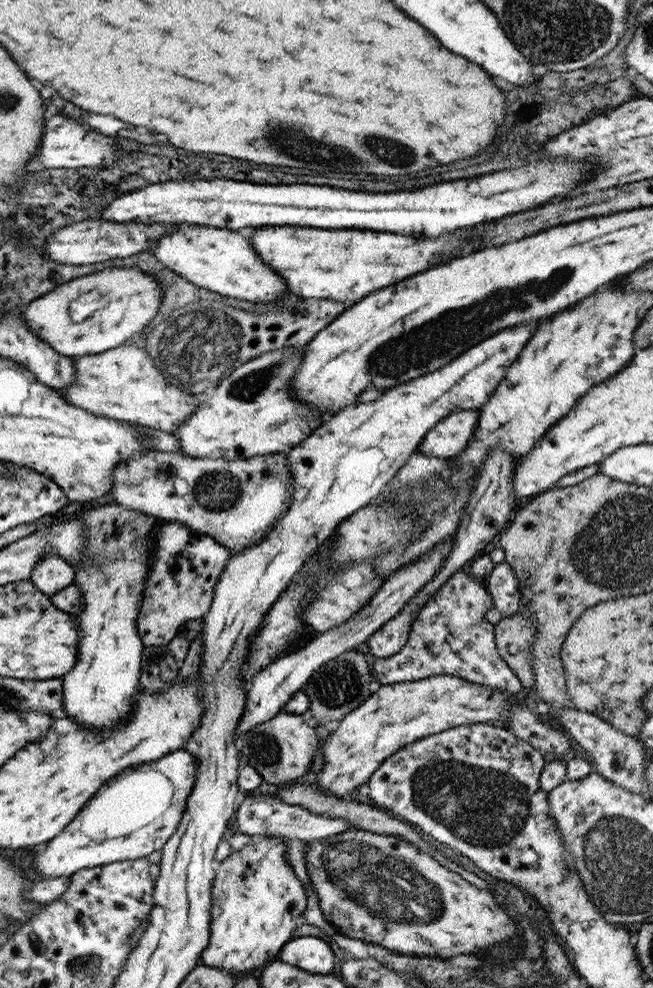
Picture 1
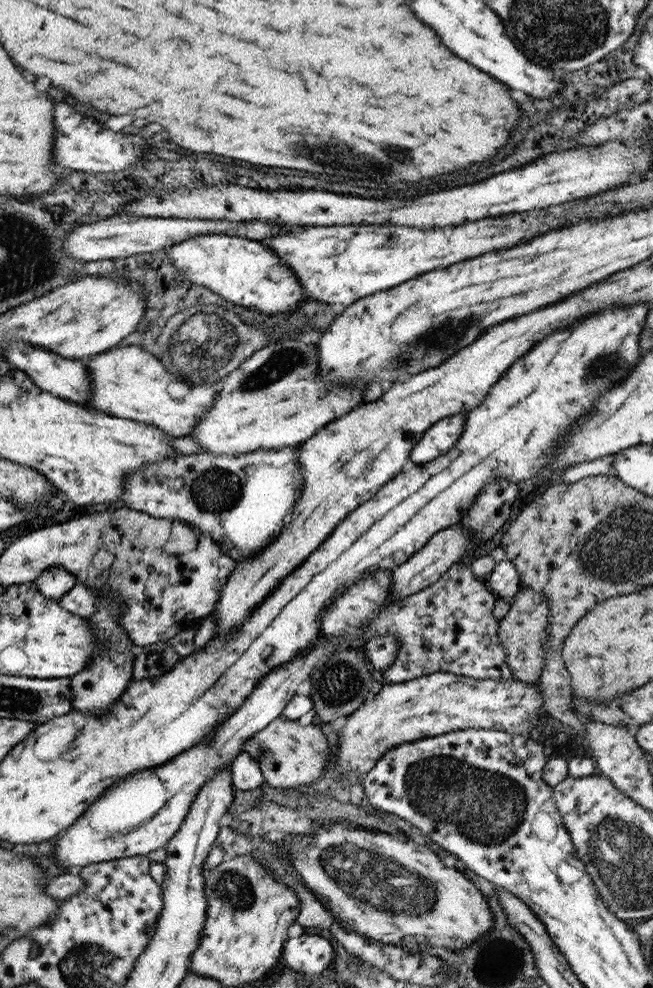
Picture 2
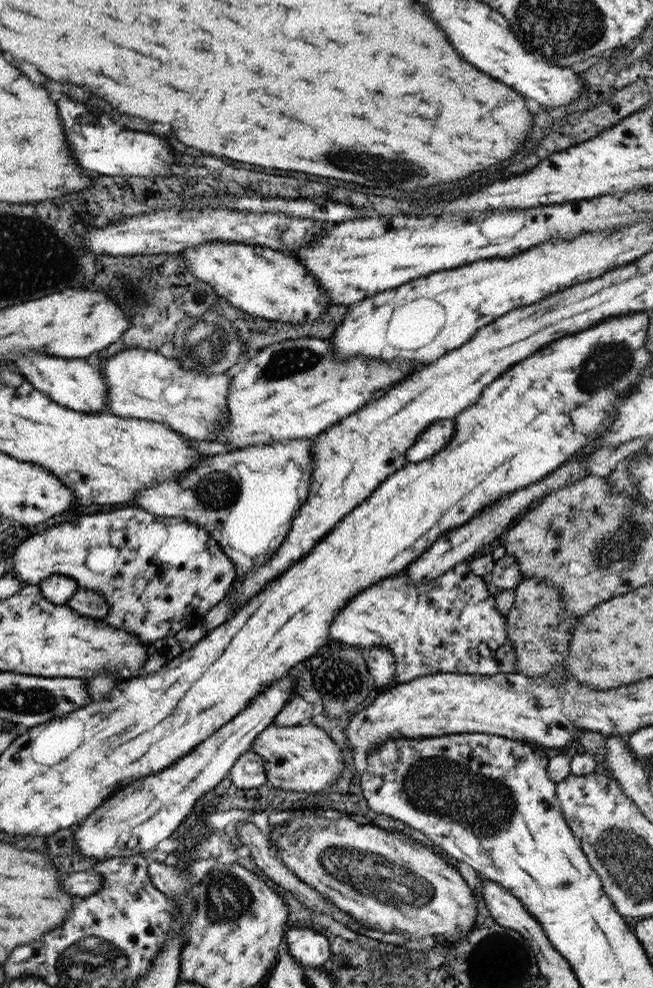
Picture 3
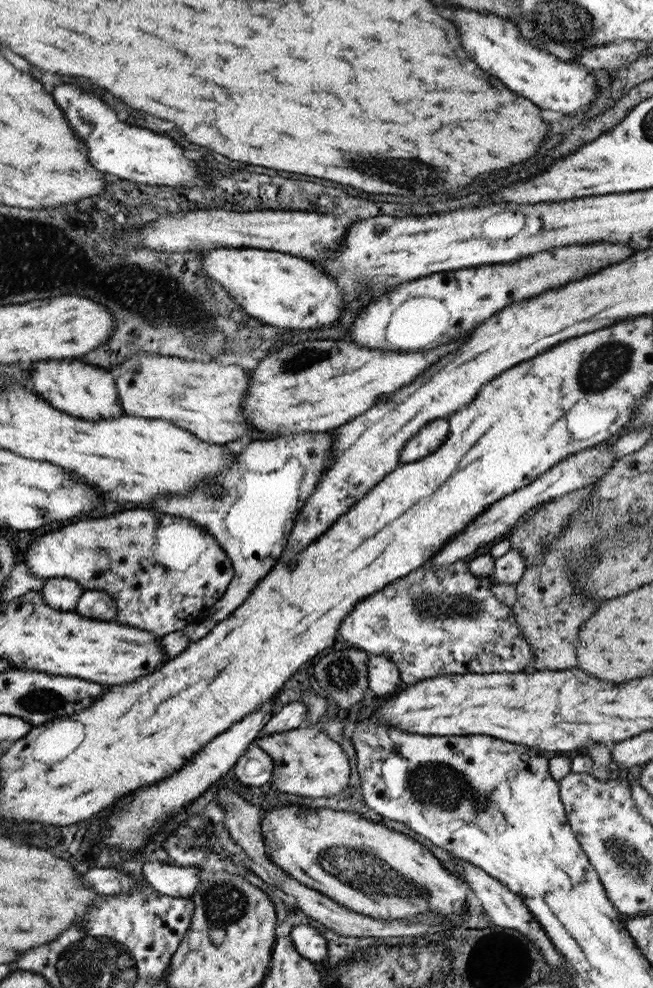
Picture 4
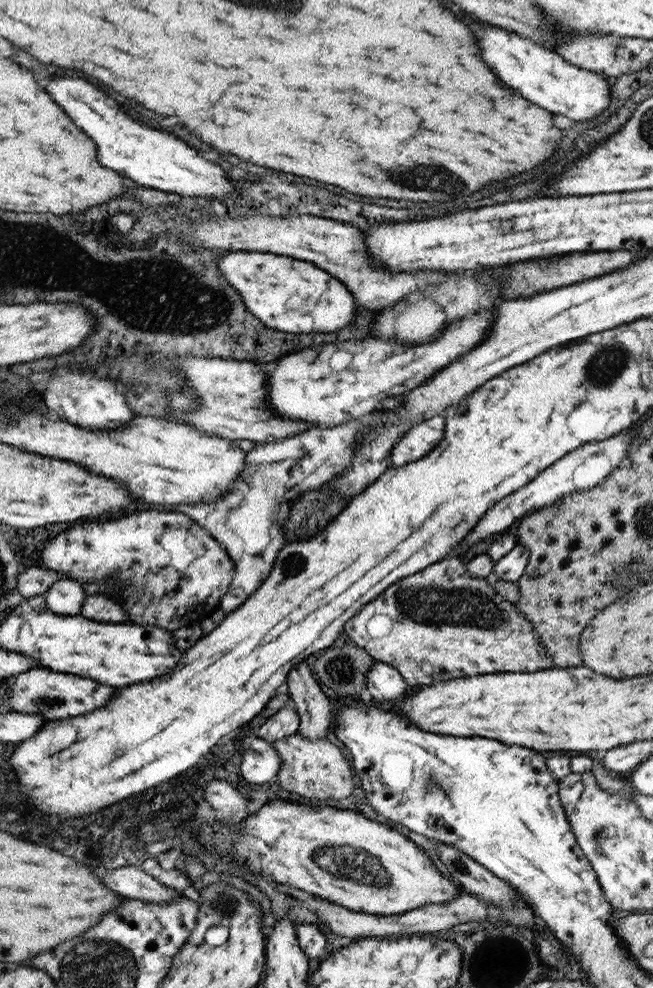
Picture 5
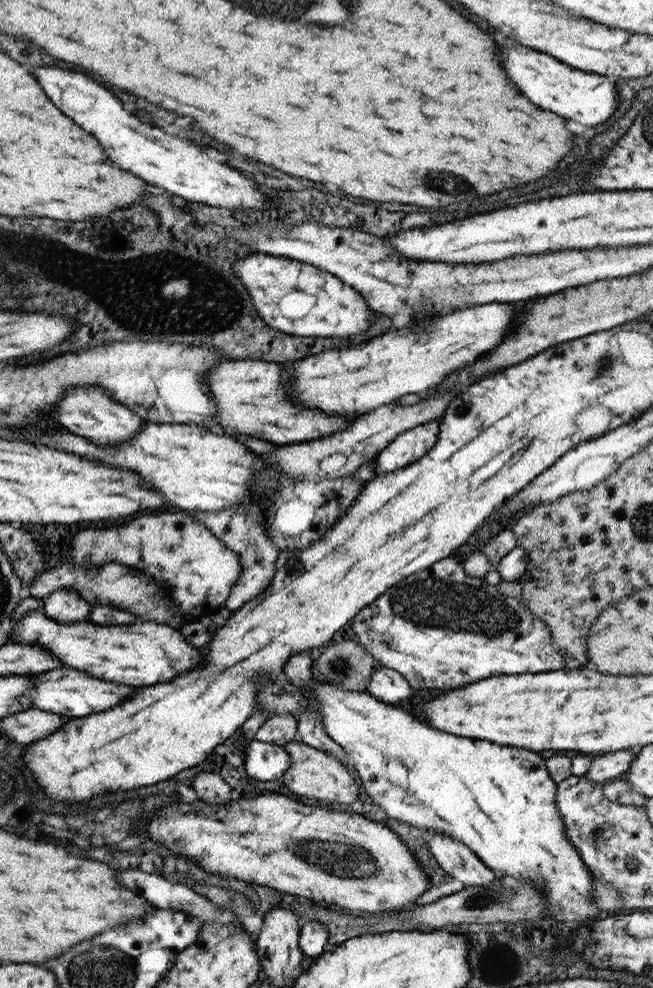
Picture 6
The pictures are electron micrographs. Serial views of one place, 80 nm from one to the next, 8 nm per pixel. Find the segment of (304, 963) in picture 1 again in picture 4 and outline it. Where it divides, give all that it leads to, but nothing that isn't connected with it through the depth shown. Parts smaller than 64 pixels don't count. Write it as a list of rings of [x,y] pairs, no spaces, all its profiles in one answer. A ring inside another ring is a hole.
[[[311,925],[294,926],[288,935],[301,958],[311,963],[323,962],[326,958],[326,940]]]

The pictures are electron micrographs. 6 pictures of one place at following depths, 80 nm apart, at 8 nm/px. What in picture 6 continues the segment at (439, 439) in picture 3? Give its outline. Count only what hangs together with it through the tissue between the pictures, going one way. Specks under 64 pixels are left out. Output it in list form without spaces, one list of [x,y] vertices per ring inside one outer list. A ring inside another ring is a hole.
[[[439,419],[413,426],[398,434],[374,460],[375,475],[399,470],[418,461],[437,440]]]

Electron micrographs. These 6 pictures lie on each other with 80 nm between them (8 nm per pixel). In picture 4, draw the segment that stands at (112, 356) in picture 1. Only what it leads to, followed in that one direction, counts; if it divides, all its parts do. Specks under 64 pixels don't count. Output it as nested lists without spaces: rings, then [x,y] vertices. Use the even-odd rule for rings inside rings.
[[[135,354],[119,364],[121,370],[115,374],[115,388],[123,410],[123,415],[148,419],[161,419],[172,425],[188,430],[199,440],[223,445],[231,440],[250,438],[251,441],[263,439],[264,436],[250,427],[246,421],[240,402],[248,387],[250,370],[235,364],[223,365],[221,359],[211,362],[199,362],[198,359],[181,360],[180,358],[163,357],[158,354]]]

